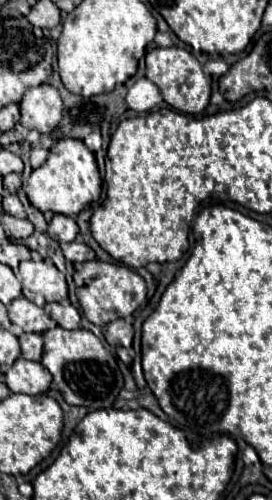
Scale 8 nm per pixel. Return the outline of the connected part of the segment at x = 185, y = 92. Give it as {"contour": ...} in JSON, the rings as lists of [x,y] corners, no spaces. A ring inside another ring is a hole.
{"contour":[[[157,47],[145,55],[145,77],[153,83],[157,83],[163,99],[177,111],[187,115],[199,115],[207,103],[211,93],[211,79],[203,73],[201,63],[187,51],[179,47]]]}

